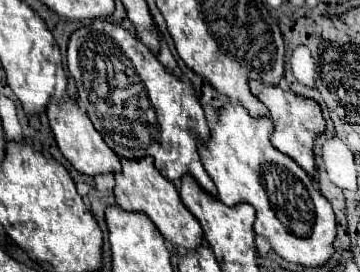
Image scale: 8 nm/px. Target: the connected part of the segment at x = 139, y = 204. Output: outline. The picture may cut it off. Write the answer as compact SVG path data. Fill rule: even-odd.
M120 157L120 163L122 163L122 171L114 173L116 203L126 211L144 211L154 221L154 225L164 235L164 239L172 241L176 247L196 249L204 239L202 227L198 219L182 203L174 183L160 175L160 171L154 167L150 157L142 157L142 159Z

